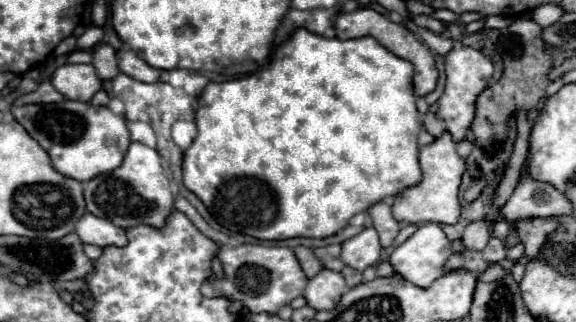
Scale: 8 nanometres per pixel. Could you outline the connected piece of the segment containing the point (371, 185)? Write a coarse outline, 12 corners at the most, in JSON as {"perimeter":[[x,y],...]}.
{"perimeter":[[296,29],[208,83],[184,185],[330,237],[418,185],[410,61]]}

